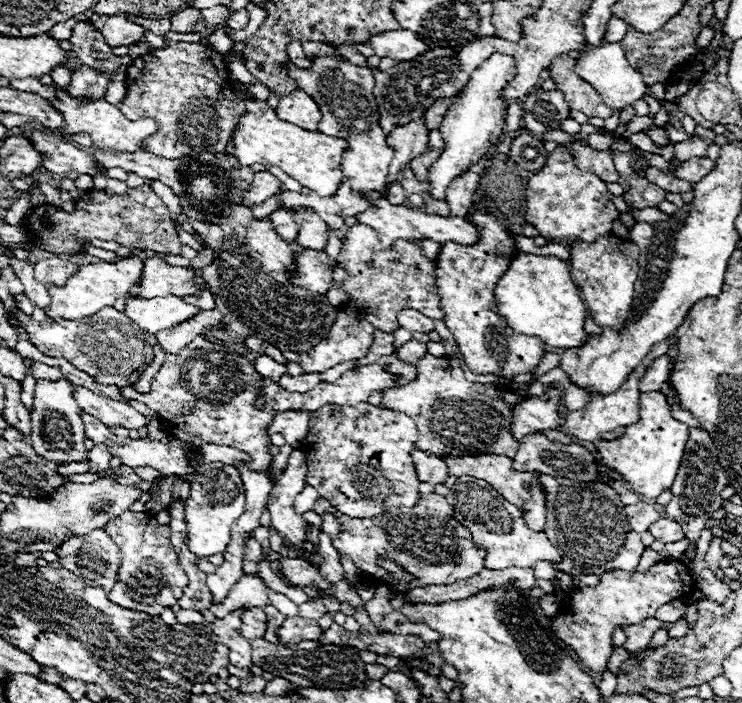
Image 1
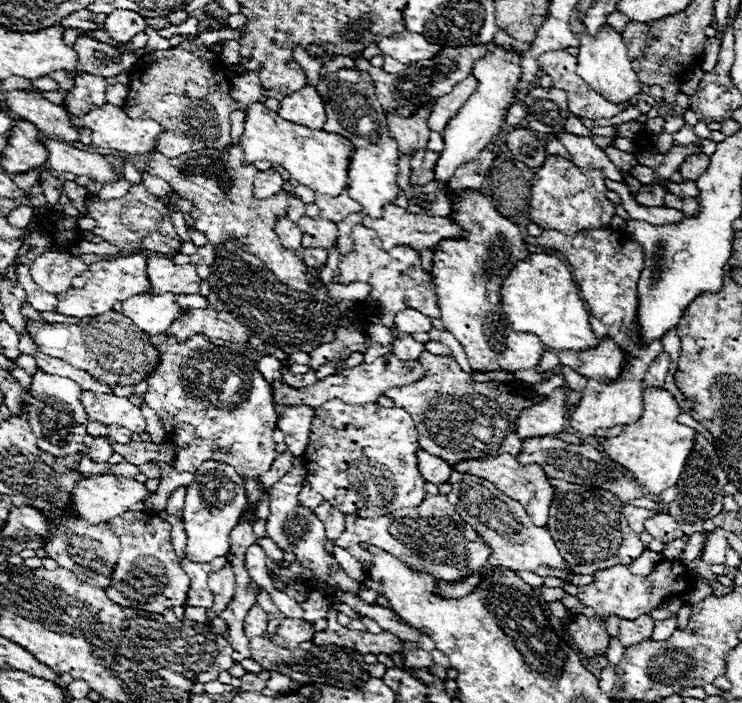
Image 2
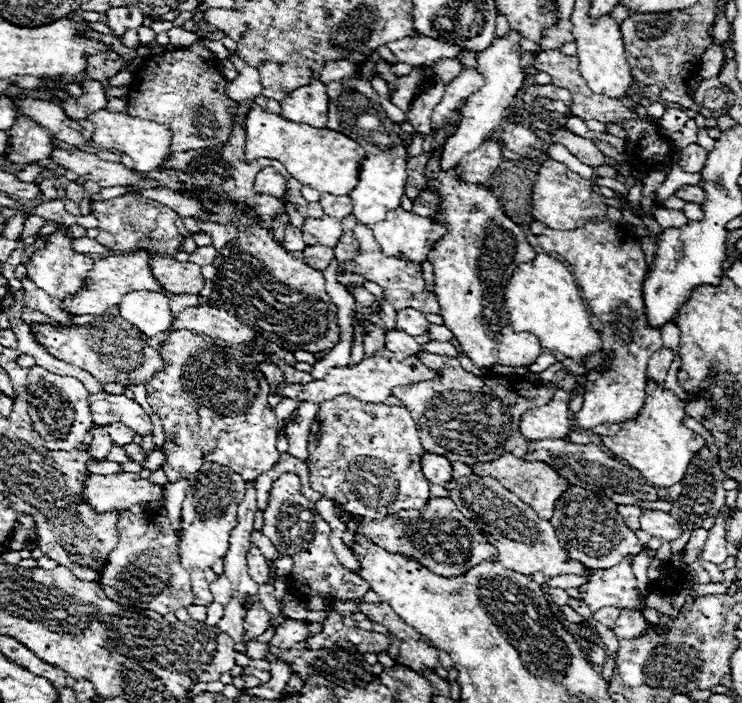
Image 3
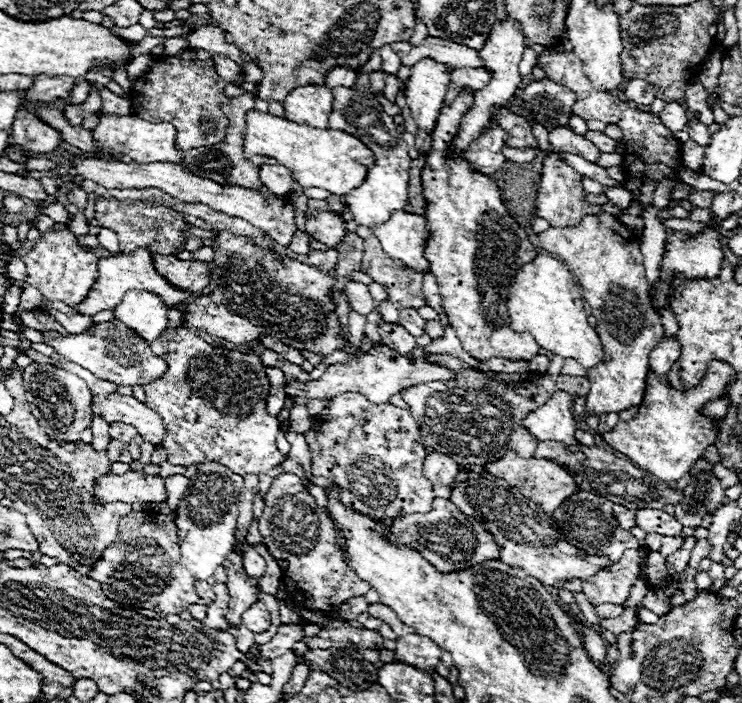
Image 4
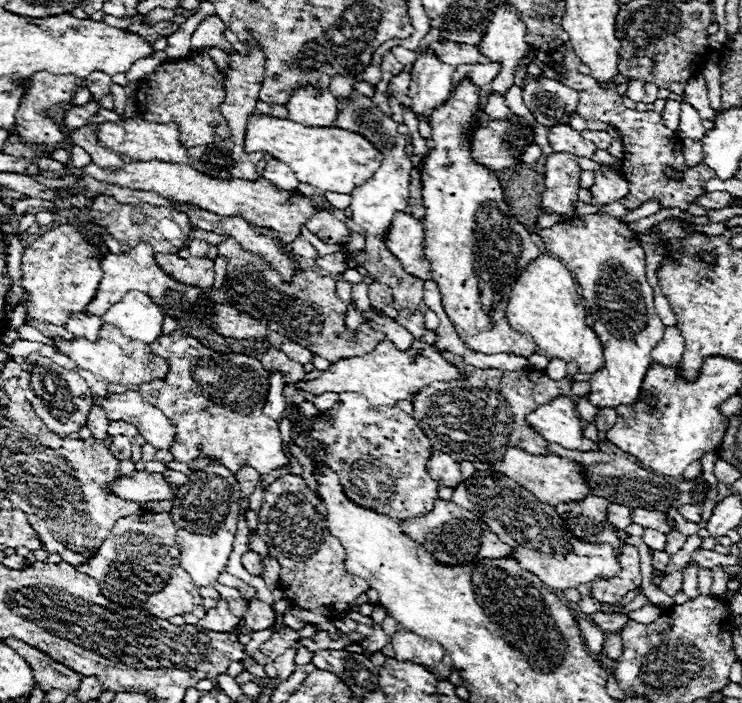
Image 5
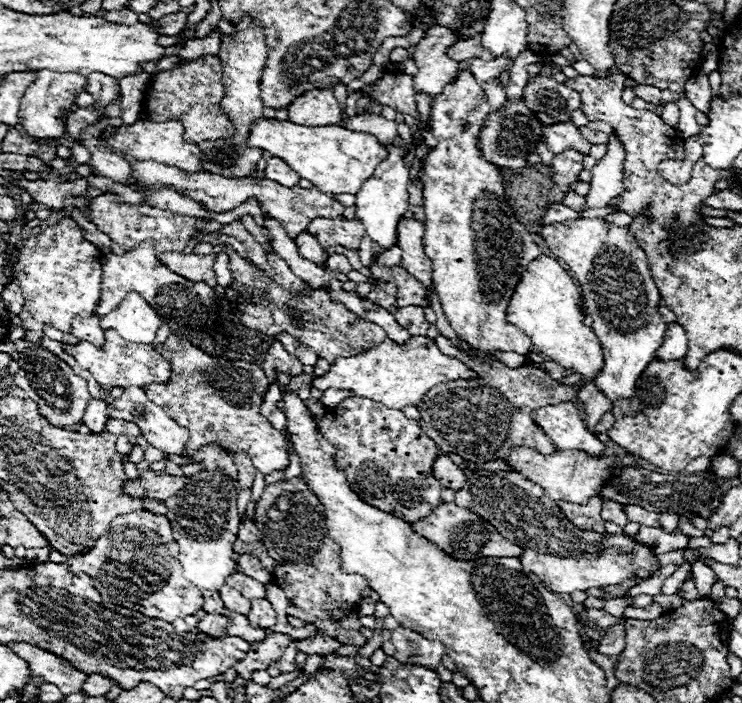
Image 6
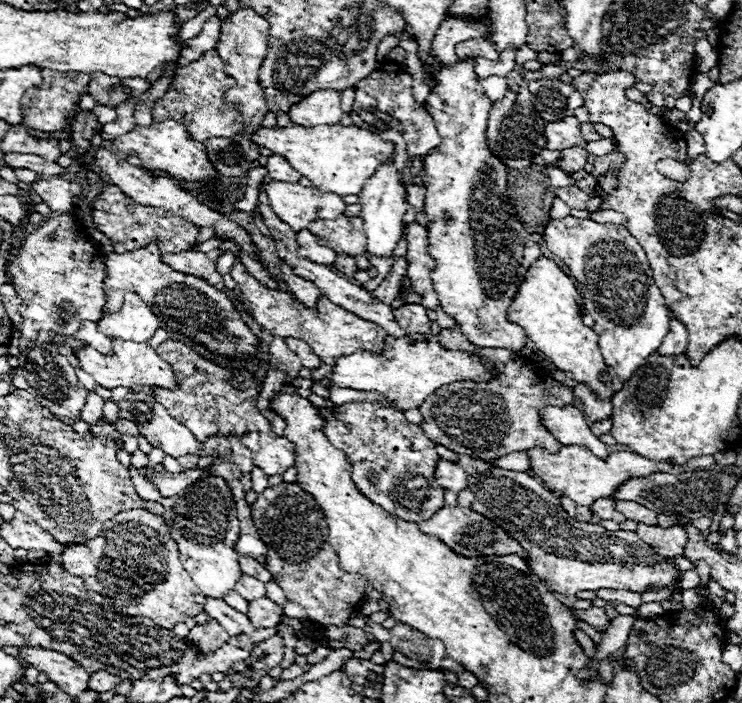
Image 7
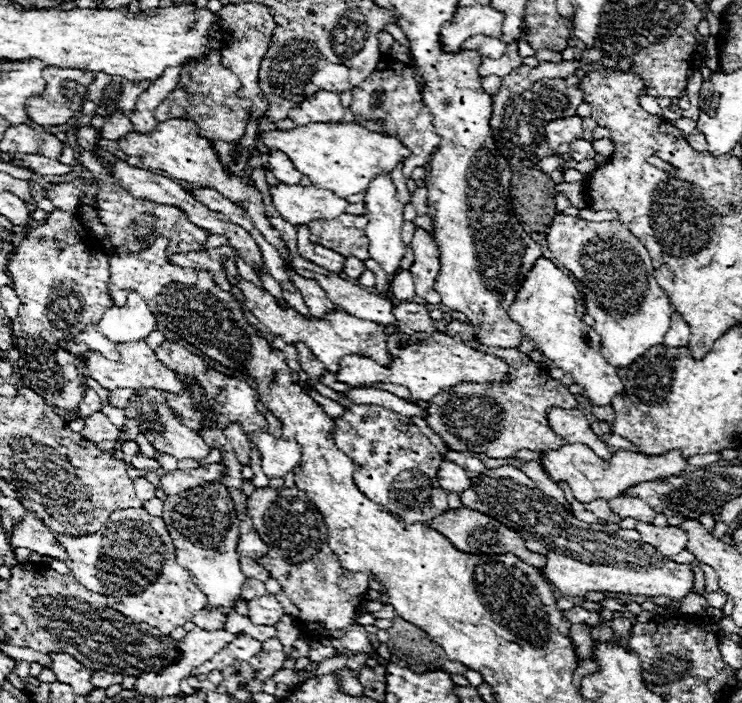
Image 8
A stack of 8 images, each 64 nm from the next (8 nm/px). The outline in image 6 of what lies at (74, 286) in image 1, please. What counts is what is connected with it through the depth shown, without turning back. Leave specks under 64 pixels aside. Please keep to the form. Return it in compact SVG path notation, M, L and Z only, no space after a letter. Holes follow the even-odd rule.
M144 242L120 256L112 252L104 254L104 280L100 292L102 298L100 304L96 306L96 314L104 316L112 312L124 300L126 292L140 292L166 322L212 328L212 324L220 318L214 290L204 282L190 282L170 272L166 266L162 266L160 260L156 258L156 250L152 242Z

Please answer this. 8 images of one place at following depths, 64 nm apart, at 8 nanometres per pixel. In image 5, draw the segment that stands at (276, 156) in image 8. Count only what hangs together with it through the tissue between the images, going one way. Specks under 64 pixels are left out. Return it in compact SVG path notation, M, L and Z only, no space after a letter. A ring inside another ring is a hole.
M270 160L266 164L266 168L262 172L262 178L266 178L278 190L296 190L296 186L298 186L298 180L296 180L294 172L278 160Z

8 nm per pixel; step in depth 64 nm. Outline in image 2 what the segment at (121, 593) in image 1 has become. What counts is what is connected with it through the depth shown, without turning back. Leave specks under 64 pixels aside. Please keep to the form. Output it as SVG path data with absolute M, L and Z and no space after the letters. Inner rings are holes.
M124 512L110 520L116 536L120 536L120 560L112 572L112 588L106 596L126 608L162 614L166 608L184 604L190 578L178 564L178 556L170 542L170 524L146 512Z

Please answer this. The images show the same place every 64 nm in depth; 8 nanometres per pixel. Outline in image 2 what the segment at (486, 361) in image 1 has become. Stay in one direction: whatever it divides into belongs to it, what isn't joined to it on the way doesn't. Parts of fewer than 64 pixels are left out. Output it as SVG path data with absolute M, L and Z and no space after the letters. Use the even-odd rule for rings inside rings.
M478 190L464 192L454 202L450 218L464 228L466 240L442 240L432 260L432 276L442 310L440 318L446 330L462 344L472 370L518 372L534 368L544 352L544 344L532 334L518 334L512 328L504 328L508 320L500 310L498 294L514 262L530 256L524 248L524 236L516 224L496 212L492 198Z

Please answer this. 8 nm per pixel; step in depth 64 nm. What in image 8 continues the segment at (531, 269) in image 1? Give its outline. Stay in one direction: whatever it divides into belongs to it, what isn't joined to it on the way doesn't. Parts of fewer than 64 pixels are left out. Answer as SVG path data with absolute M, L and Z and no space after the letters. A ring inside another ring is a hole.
M548 258L536 260L510 306L510 318L522 326L524 336L536 342L536 348L554 366L562 368L576 384L584 386L586 396L596 406L606 406L624 390L624 384L618 378L616 368L610 366L600 352L600 334L582 322L582 314L584 306L574 282Z

